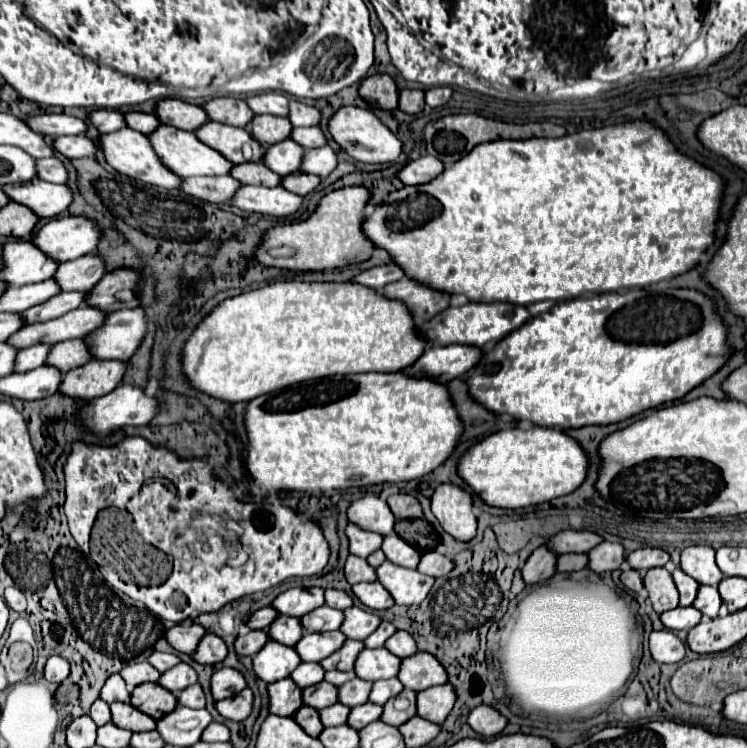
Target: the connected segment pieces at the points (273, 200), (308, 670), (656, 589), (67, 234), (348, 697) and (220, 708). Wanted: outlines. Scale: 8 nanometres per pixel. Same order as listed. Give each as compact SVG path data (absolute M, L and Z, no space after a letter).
M242 185L238 187L238 193L230 199L230 205L250 211L250 213L262 213L272 217L288 217L302 205L302 197L296 193L290 193L282 187L252 187Z
M302 663L298 665L298 669L294 669L294 673L290 675L290 679L298 685L298 687L310 687L316 685L324 679L324 669L318 663Z
M664 567L650 569L644 575L644 587L656 613L664 613L668 609L678 607L678 589L672 581L672 575Z
M62 217L50 219L32 237L32 243L54 261L72 261L88 255L100 243L100 229L86 217Z
M362 679L346 681L344 685L338 687L338 701L340 701L342 705L348 705L348 707L362 705L362 703L368 701L370 687L372 687L370 681L362 681Z
M242 689L242 693L236 693L230 699L216 701L214 707L222 717L226 717L230 721L244 721L252 711L252 691Z

